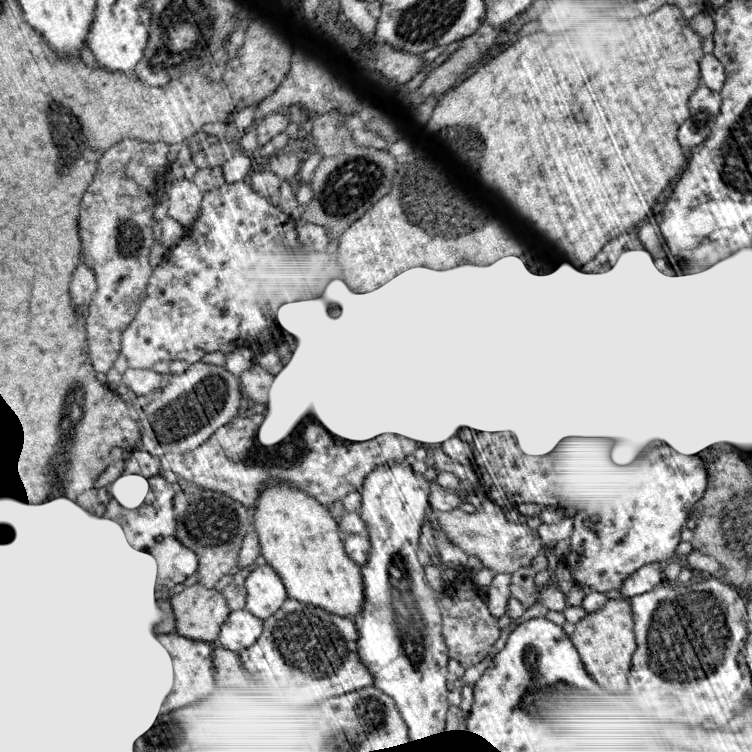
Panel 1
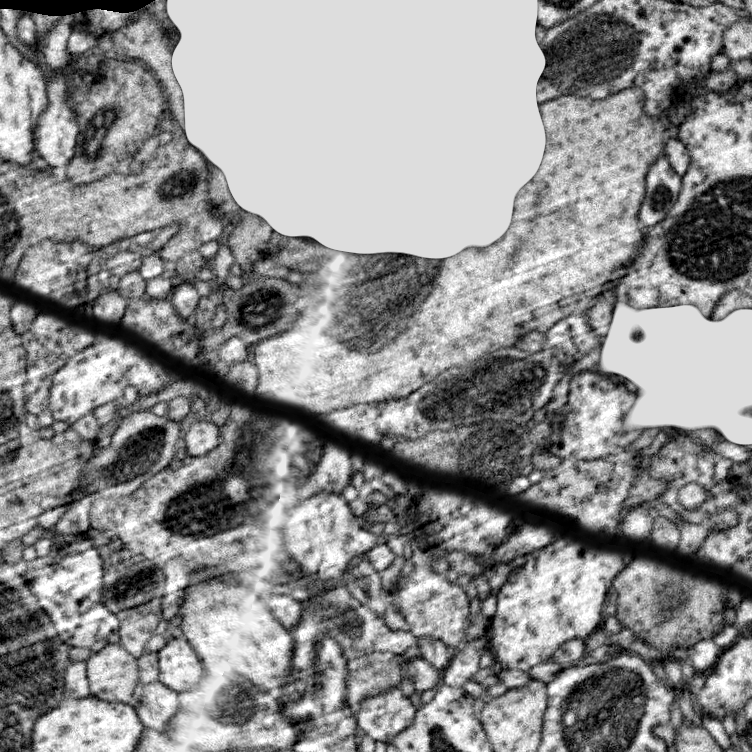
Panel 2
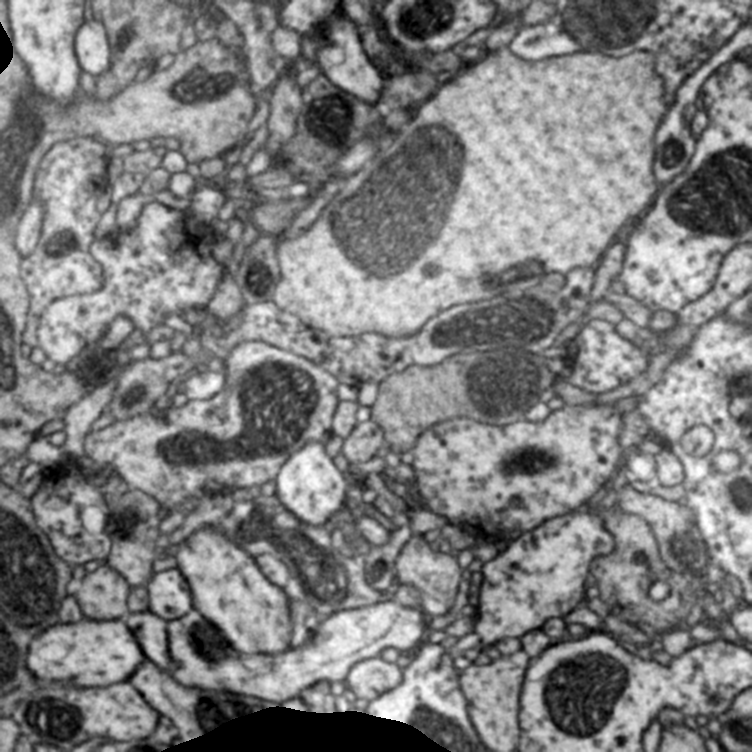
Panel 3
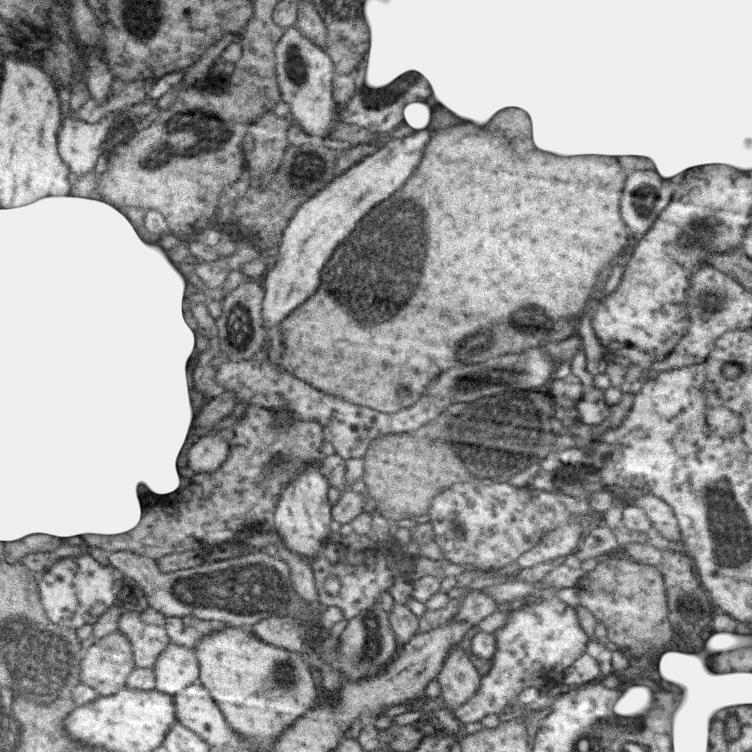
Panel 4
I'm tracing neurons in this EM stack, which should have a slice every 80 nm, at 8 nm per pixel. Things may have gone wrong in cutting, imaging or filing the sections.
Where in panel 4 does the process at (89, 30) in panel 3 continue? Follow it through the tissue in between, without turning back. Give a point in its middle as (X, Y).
(81, 144)

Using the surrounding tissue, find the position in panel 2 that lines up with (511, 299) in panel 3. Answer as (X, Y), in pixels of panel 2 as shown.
(497, 363)

